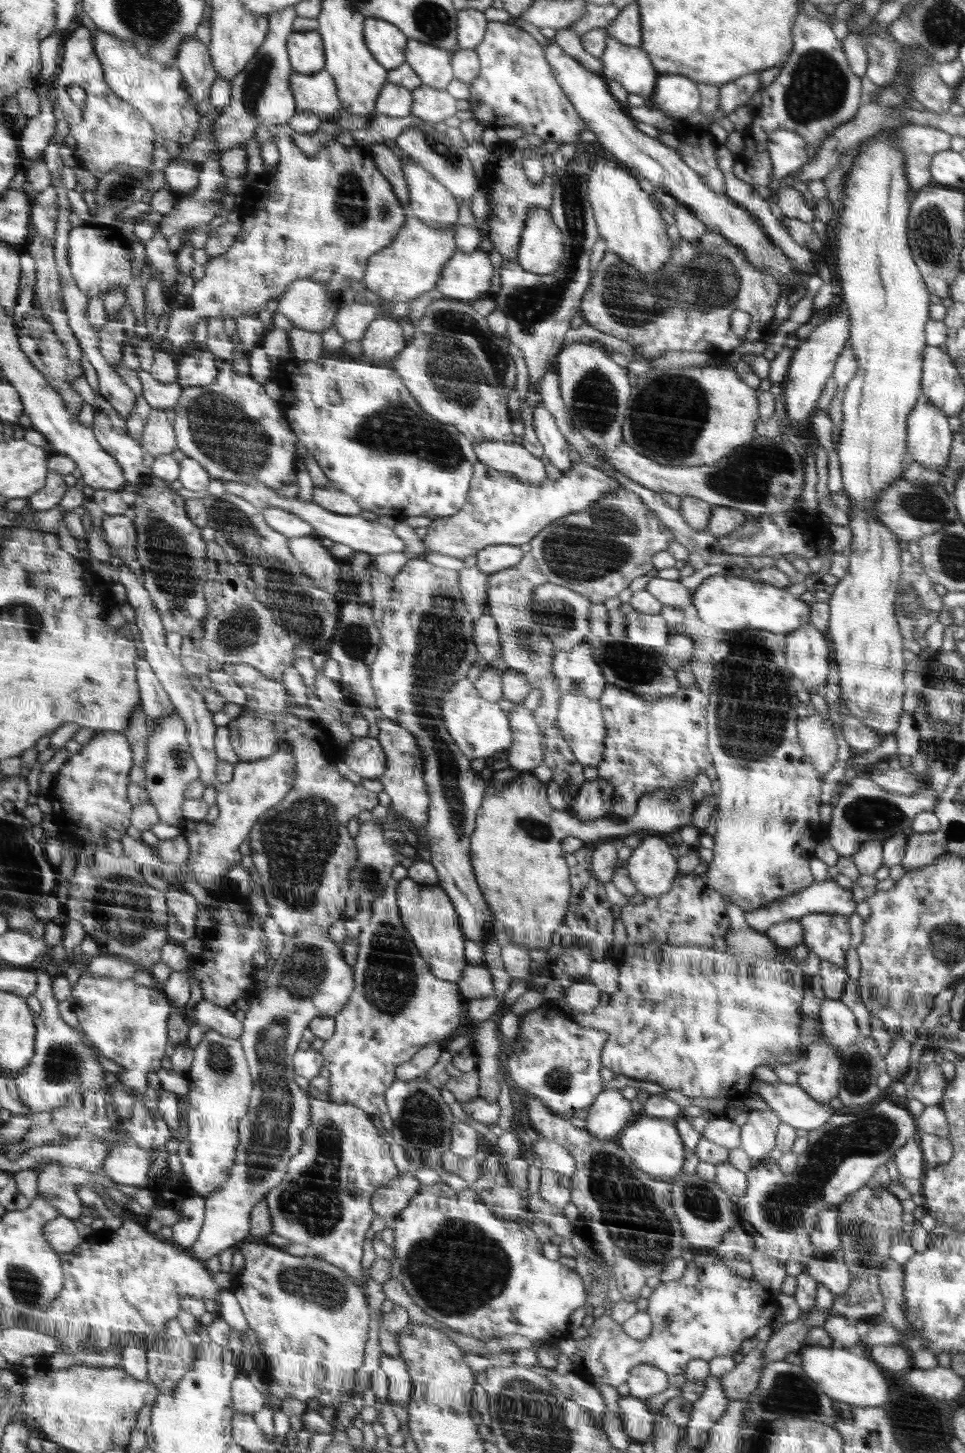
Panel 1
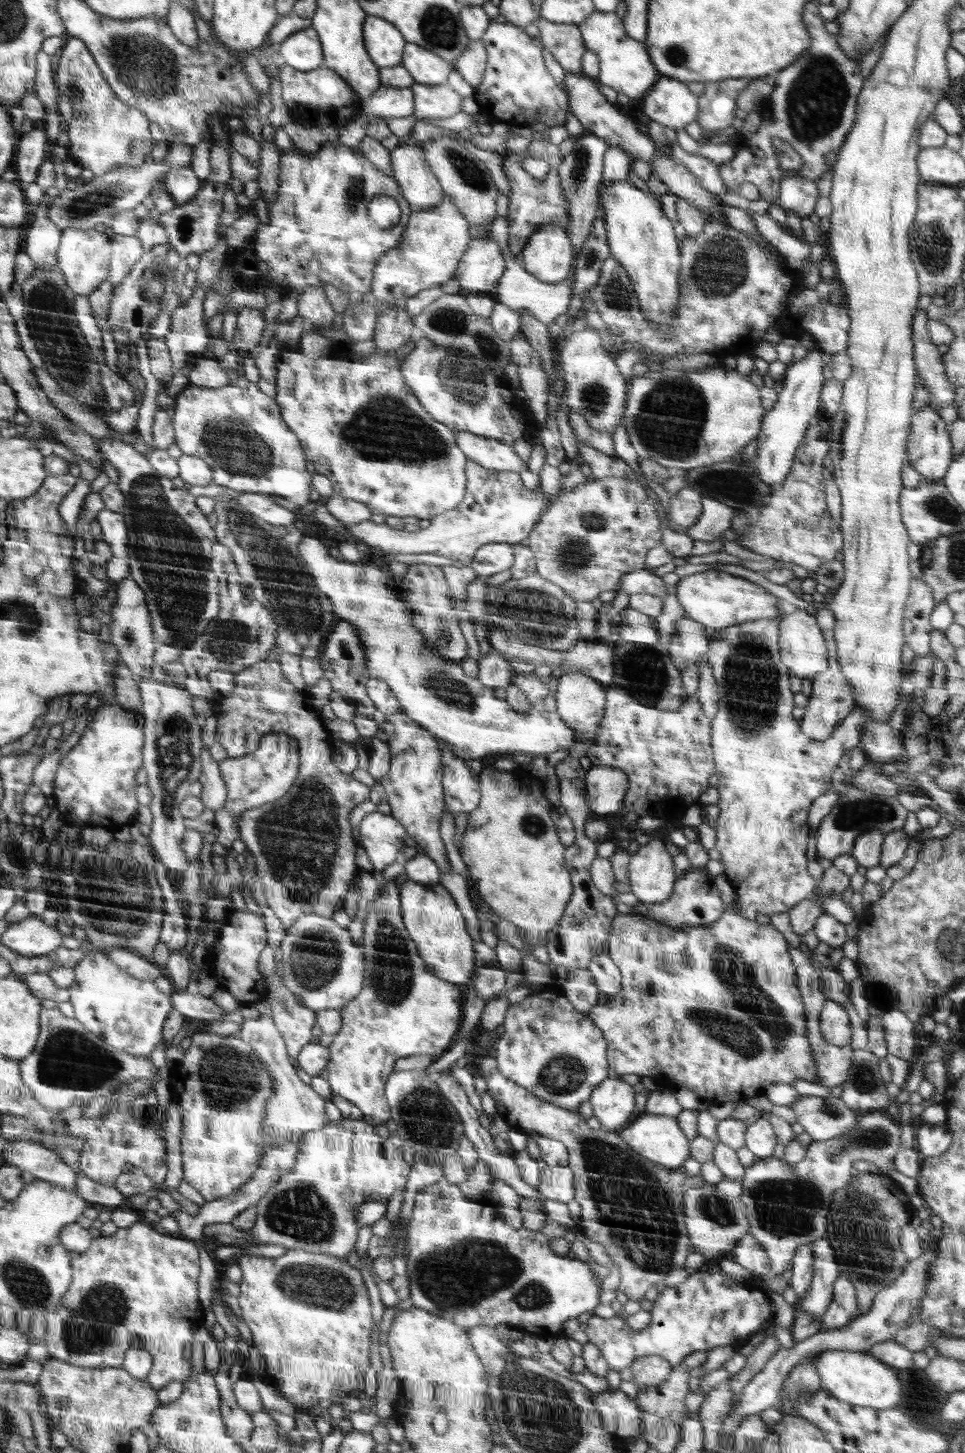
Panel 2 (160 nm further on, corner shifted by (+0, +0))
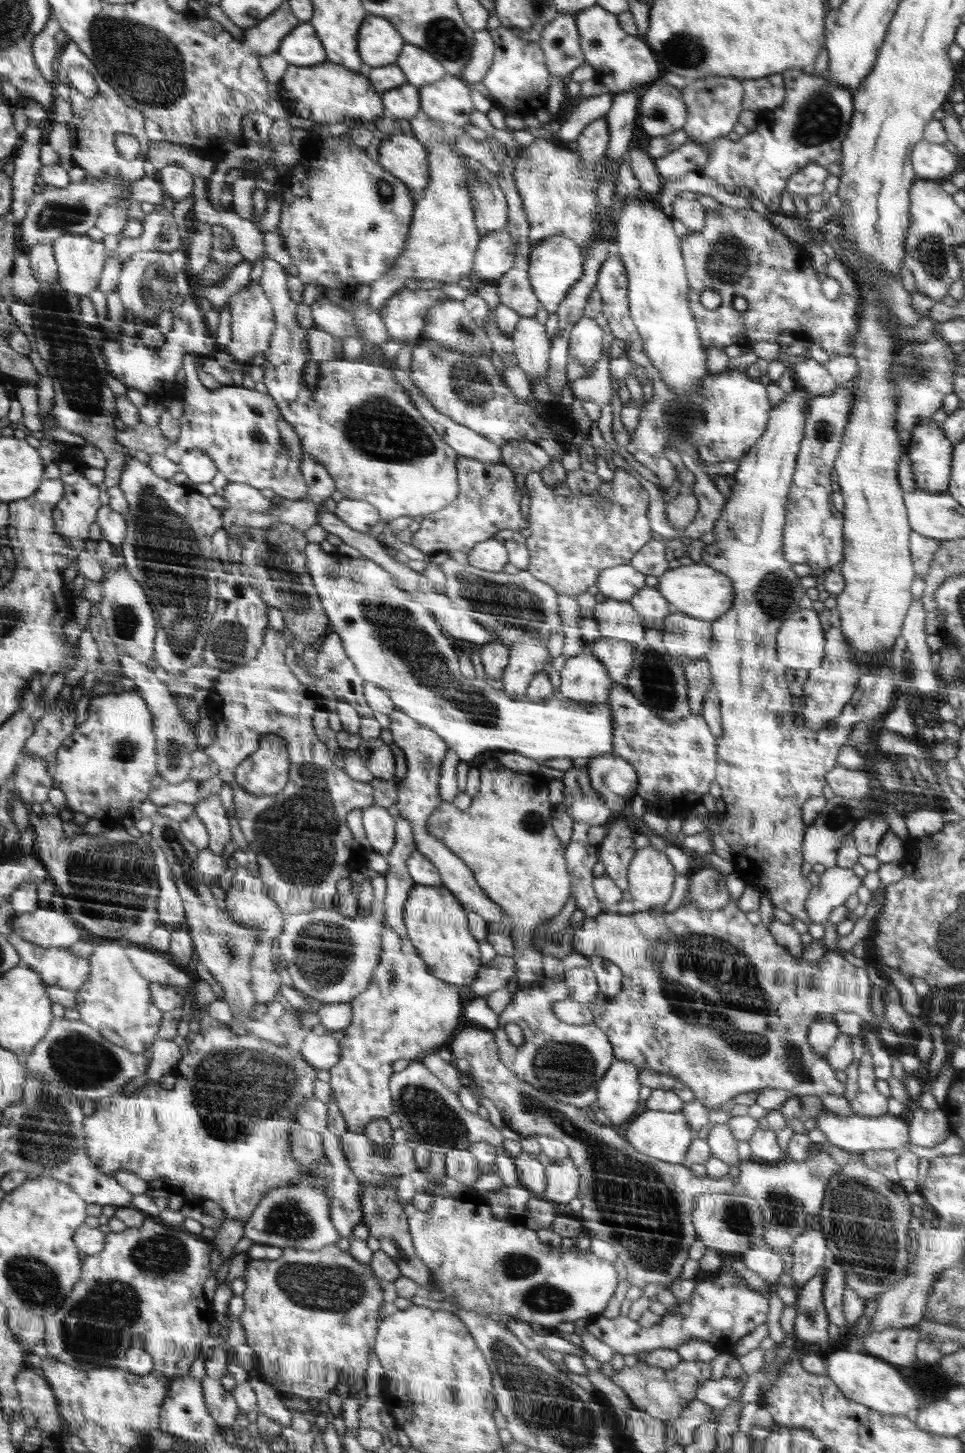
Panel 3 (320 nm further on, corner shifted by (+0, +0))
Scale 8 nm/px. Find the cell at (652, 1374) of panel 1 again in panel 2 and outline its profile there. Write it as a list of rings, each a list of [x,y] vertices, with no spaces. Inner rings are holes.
[[[660,1356],[638,1358],[630,1368],[634,1379],[622,1381],[619,1389],[632,1398],[635,1398],[640,1389],[664,1382],[671,1371],[670,1364]]]

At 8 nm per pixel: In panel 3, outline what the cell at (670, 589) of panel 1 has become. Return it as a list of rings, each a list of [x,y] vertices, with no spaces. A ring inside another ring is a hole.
[[[628,563],[604,570],[596,585],[608,599],[629,601],[634,593],[646,586],[645,577]]]

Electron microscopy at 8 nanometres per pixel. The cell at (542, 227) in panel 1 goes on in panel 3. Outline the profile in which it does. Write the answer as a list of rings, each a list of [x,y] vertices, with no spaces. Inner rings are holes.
[[[549,236],[538,246],[532,248],[529,261],[529,280],[541,308],[556,313],[569,291],[582,279],[584,274],[584,255],[573,239],[564,236]]]

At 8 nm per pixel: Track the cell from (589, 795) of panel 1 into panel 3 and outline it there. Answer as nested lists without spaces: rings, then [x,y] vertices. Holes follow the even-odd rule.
[[[610,753],[592,757],[586,768],[592,789],[604,800],[604,806],[623,813],[636,795],[638,780],[634,768]]]

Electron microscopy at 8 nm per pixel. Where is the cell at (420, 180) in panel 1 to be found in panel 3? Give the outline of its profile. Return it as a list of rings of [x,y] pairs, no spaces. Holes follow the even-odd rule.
[[[399,130],[378,141],[377,162],[405,183],[410,194],[420,197],[431,180],[429,153],[424,143]]]

